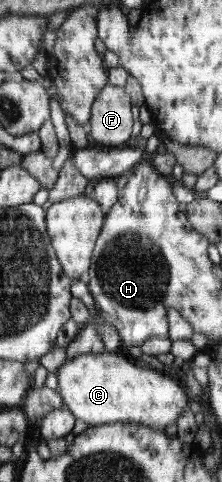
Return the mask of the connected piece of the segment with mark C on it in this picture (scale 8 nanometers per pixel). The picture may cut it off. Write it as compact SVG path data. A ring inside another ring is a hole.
M112 353L67 358L58 370L57 378L63 404L76 419L89 426L138 423L163 432L168 424L176 423L182 413L191 410L186 390L166 373L138 368L131 360Z

